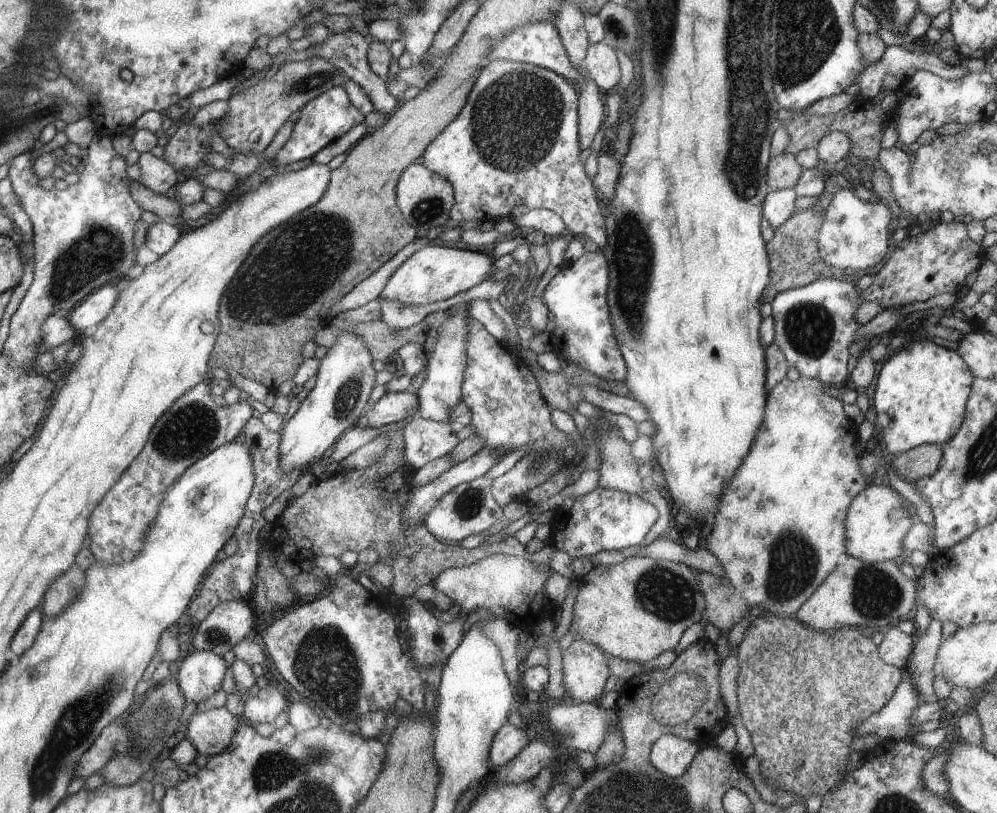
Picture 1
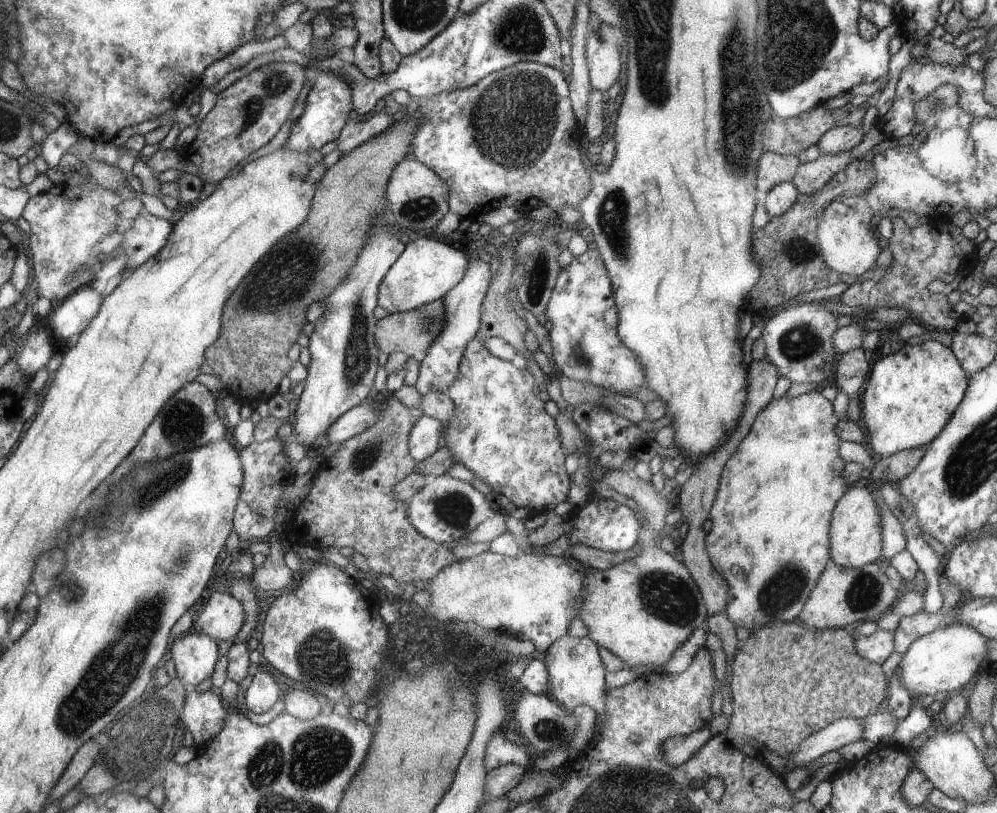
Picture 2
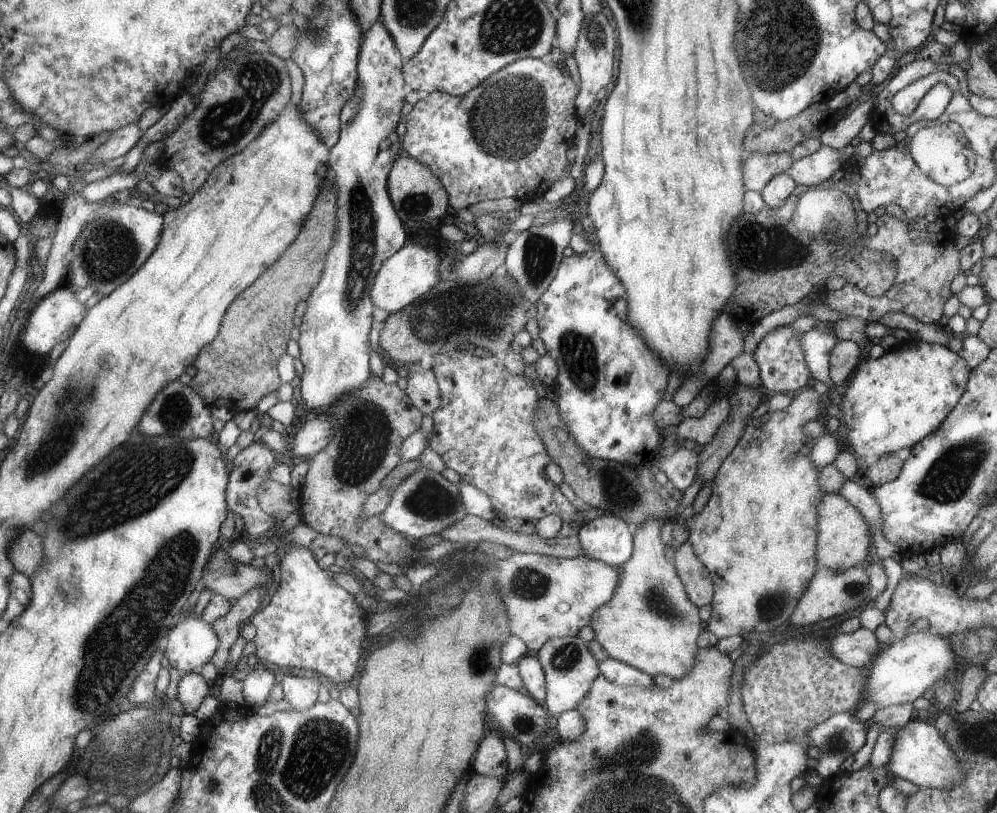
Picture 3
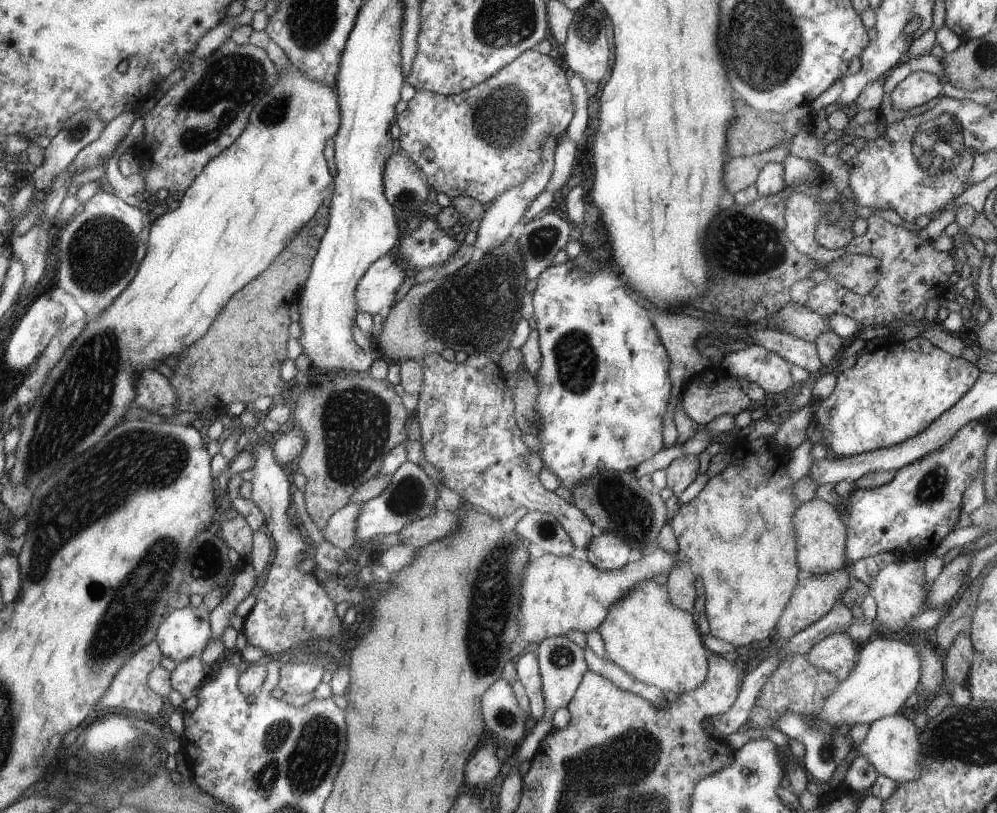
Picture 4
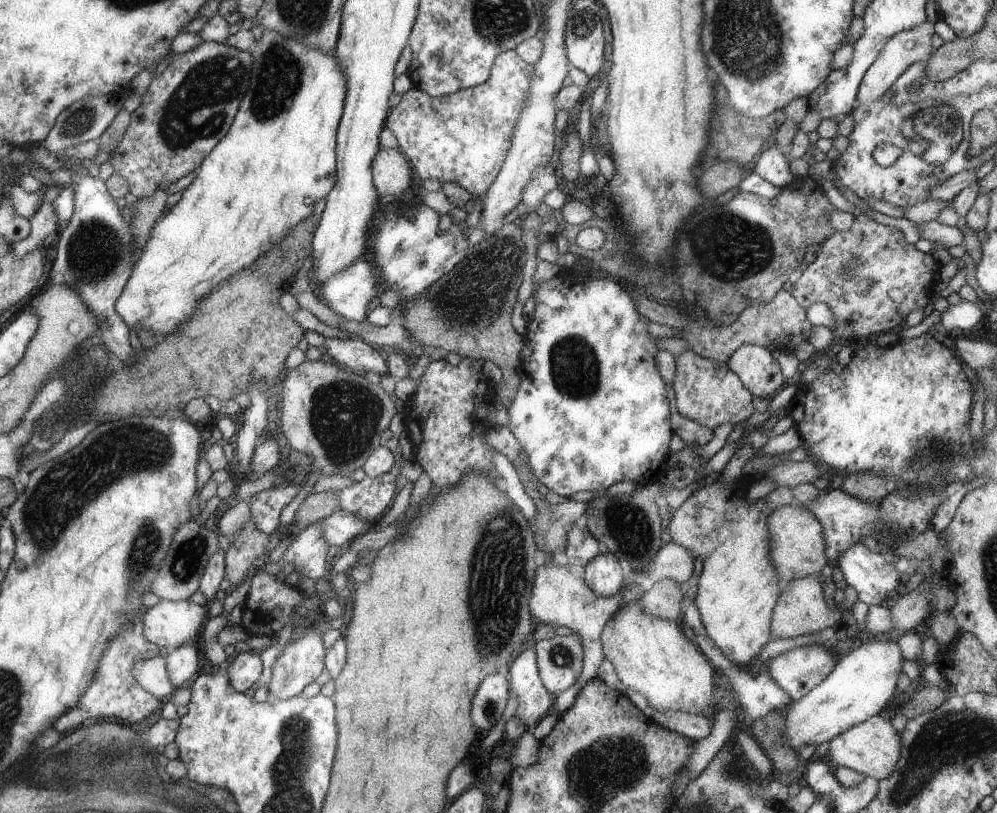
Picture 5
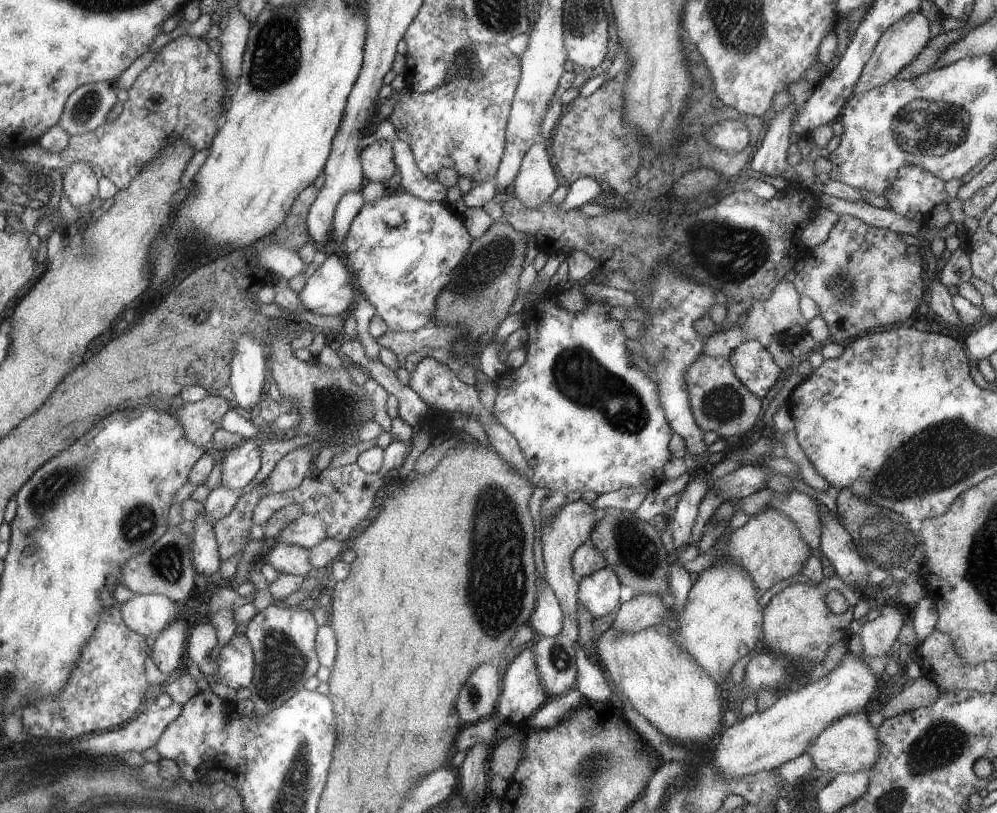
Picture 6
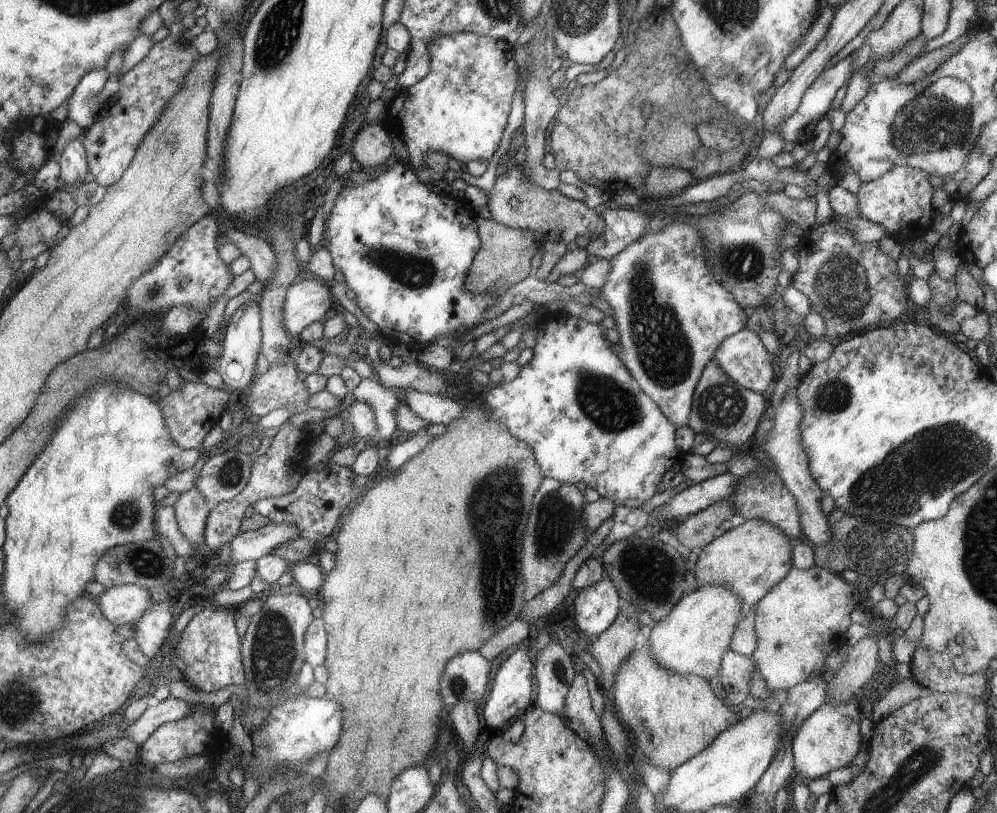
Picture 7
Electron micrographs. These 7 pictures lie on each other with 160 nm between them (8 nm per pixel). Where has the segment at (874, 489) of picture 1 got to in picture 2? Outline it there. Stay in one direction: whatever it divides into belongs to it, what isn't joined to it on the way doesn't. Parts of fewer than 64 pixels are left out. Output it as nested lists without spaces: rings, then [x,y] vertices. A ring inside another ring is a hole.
[[[850,486],[834,508],[833,520],[830,520],[830,560],[831,564],[842,568],[860,568],[869,563],[883,563],[880,510],[874,496],[864,486]]]

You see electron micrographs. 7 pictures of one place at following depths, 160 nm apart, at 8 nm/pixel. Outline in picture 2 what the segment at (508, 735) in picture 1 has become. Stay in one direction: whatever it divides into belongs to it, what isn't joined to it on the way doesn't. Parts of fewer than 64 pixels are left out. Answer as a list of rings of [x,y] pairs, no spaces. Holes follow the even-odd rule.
[[[505,730],[494,734],[490,743],[486,744],[486,766],[489,770],[494,770],[510,764],[518,764],[522,768],[528,769],[530,765],[529,757],[526,754],[525,746],[512,744],[506,738]]]

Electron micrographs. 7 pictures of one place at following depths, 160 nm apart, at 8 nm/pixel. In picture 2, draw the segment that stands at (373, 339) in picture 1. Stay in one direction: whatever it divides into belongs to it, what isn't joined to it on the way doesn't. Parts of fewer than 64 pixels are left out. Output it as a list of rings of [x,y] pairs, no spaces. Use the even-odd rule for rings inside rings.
[[[436,300],[434,303],[424,304],[412,311],[388,315],[386,318],[378,320],[378,348],[388,355],[397,351],[403,352],[409,358],[415,358],[420,363],[426,357],[428,348],[442,334],[444,326],[446,326],[444,300]]]

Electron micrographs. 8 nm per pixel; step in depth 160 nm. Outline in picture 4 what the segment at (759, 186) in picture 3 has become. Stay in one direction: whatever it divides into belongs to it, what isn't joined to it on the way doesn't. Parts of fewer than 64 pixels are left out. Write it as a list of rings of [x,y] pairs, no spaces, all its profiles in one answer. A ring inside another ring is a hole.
[[[781,143],[769,151],[747,157],[726,158],[726,184],[736,194],[755,184],[766,163],[782,163],[789,155],[790,143]]]

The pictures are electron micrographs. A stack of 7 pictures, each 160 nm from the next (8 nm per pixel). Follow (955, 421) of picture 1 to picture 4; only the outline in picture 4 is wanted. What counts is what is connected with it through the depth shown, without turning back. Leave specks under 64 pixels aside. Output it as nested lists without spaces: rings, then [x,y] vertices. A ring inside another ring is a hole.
[[[920,336],[903,341],[879,343],[874,352],[862,354],[852,368],[837,374],[837,383],[826,400],[819,401],[815,414],[824,428],[822,442],[836,457],[851,457],[904,443],[925,431],[939,416],[951,409],[978,380],[981,365],[955,357]]]

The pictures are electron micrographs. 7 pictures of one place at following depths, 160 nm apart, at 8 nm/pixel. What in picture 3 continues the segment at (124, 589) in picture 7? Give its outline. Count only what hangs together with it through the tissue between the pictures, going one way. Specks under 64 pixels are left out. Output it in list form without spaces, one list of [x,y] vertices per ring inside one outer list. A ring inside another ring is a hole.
[[[184,614],[178,626],[166,635],[167,643],[164,645],[164,655],[168,657],[170,666],[181,673],[201,672],[201,668],[210,662],[220,648],[220,637],[213,625],[200,620],[196,614]]]

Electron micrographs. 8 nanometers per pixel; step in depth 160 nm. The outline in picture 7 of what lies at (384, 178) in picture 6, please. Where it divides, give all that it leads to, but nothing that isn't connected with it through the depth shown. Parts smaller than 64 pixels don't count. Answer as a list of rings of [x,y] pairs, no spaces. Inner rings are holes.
[[[363,126],[363,130],[354,136],[352,152],[357,168],[367,172],[369,168],[382,166],[392,156],[392,138],[384,126]]]

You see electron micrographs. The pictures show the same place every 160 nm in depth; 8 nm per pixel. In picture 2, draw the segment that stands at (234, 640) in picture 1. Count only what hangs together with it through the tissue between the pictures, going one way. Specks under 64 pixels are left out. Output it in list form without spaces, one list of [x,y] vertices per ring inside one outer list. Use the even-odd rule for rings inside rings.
[[[212,591],[204,610],[195,616],[193,632],[210,636],[217,644],[232,640],[242,629],[246,613],[228,591]]]

